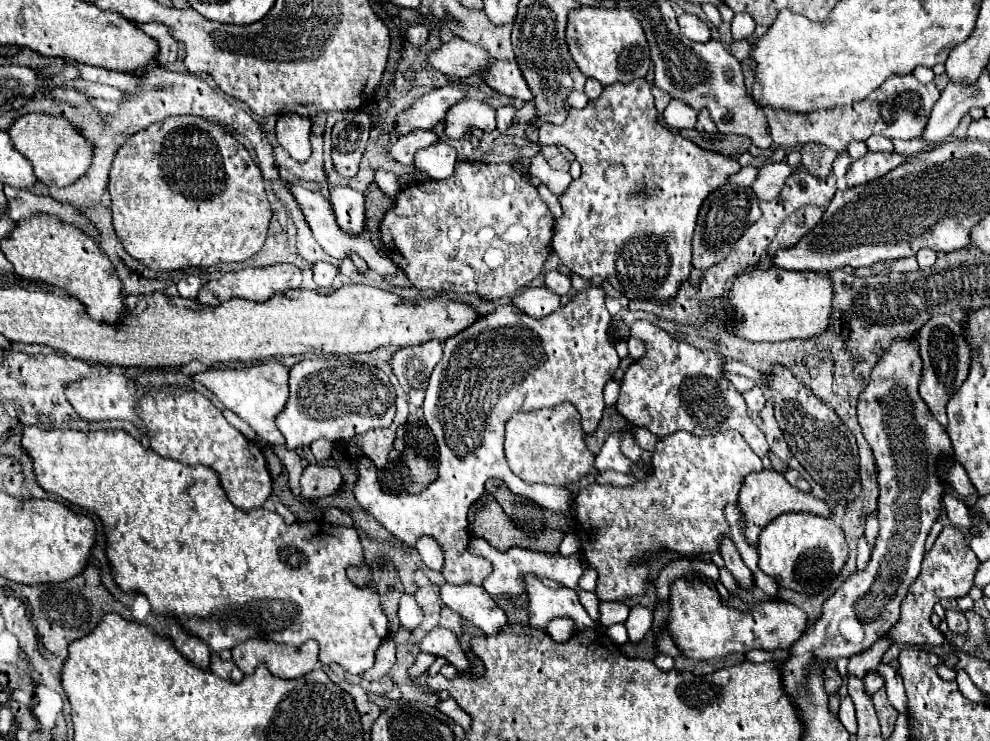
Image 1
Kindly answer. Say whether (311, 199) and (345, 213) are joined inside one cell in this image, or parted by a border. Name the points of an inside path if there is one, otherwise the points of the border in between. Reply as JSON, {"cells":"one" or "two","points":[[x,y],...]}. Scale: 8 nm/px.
{"cells":"two","points":[[328,199],[333,215],[336,215],[336,222],[340,226],[341,231],[345,232],[345,235],[358,237],[366,232]]}

